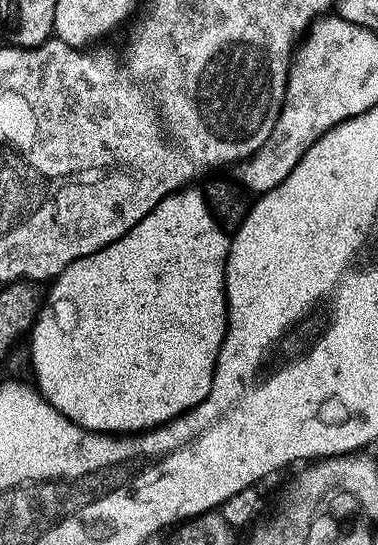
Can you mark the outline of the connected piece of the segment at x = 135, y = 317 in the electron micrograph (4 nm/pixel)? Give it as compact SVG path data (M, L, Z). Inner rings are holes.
M188 186L166 196L162 202L121 239L97 250L91 256L77 258L50 285L51 293L42 301L35 326L29 333L31 340L31 364L35 367L35 380L39 393L56 408L62 416L69 418L77 426L90 432L108 434L138 434L148 432L150 428L159 428L170 420L188 412L200 404L213 386L213 370L217 366L217 354L221 342L227 333L227 291L225 290L225 270L227 269L228 233L220 228L211 217L211 211L202 191L198 187Z

